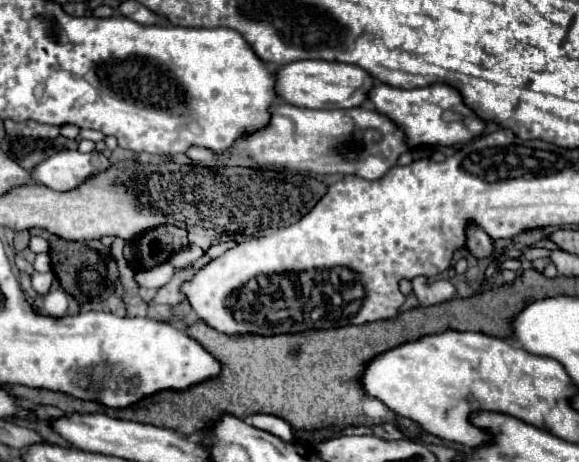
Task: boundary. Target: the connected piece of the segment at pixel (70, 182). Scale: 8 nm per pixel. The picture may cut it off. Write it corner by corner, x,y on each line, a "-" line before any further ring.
59,151
49,159
41,161
31,171
31,179
55,191
69,191
81,185
91,175
105,171
107,167
109,167
109,159
97,151
87,155
79,151

